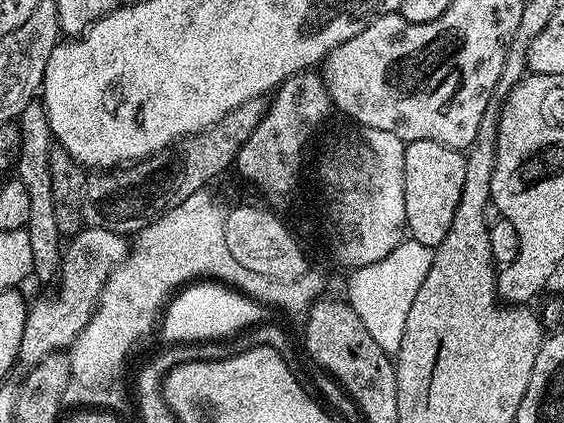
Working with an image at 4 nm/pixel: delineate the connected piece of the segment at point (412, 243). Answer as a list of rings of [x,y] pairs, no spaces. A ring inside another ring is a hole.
[[[406,238],[381,262],[355,268],[349,273],[350,278],[344,294],[346,302],[362,319],[362,324],[366,326],[367,333],[374,342],[389,356],[394,356],[401,348],[402,333],[407,315],[410,314],[411,303],[435,263],[436,255],[433,249],[417,240]]]

